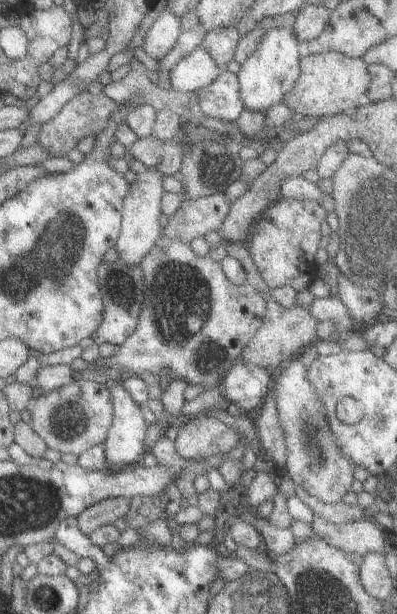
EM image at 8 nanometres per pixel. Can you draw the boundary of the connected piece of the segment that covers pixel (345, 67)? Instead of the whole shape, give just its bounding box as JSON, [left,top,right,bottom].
[280,51,370,118]

